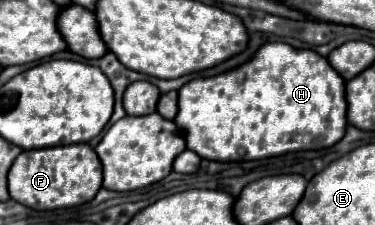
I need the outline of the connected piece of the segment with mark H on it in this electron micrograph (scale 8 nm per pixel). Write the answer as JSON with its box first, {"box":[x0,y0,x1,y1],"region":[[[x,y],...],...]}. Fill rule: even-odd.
{"box":[176,42,346,162],"region":[[[284,42],[264,44],[256,56],[212,78],[196,78],[178,92],[176,126],[184,132],[190,150],[196,150],[206,160],[240,162],[282,156],[298,150],[322,150],[334,146],[346,132],[346,94],[344,78],[332,70],[330,62],[314,50],[298,50]]]}

